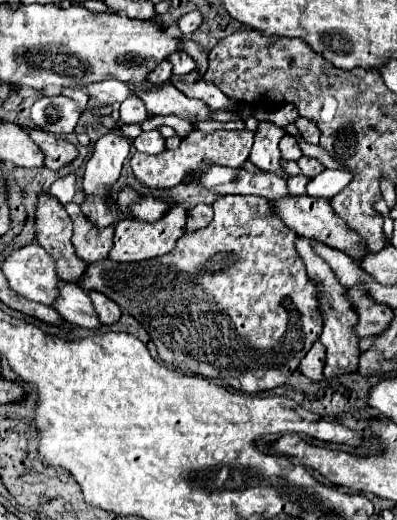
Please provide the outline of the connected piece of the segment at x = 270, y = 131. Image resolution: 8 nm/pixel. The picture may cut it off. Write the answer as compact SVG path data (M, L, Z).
M259 123L259 131L255 133L255 143L249 155L249 161L261 169L271 171L283 179L289 179L291 175L281 167L281 151L279 151L279 139L285 135L283 129L279 129L273 123Z

